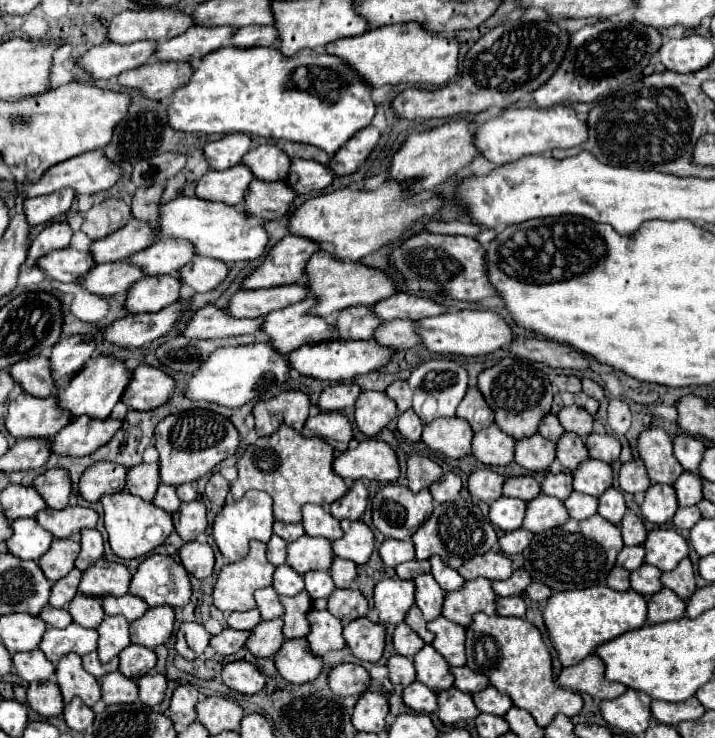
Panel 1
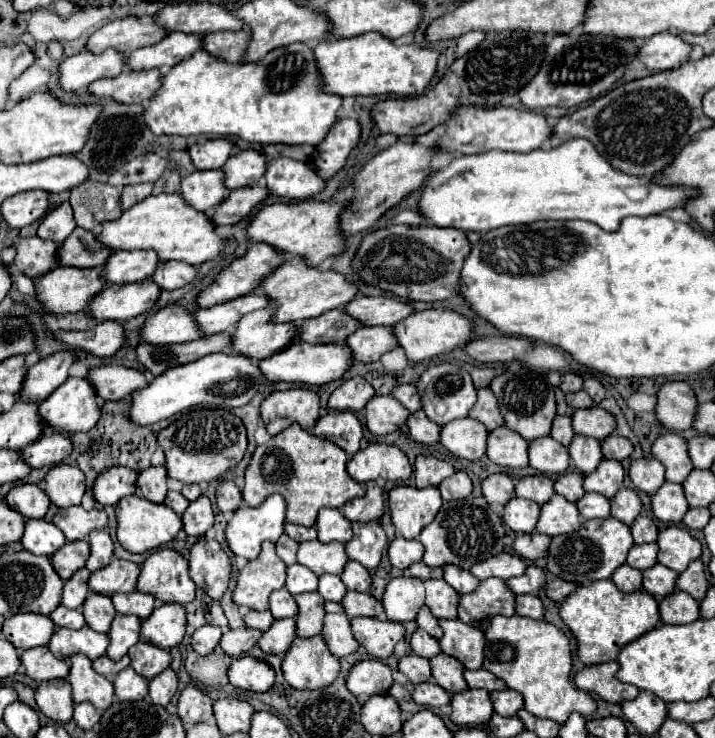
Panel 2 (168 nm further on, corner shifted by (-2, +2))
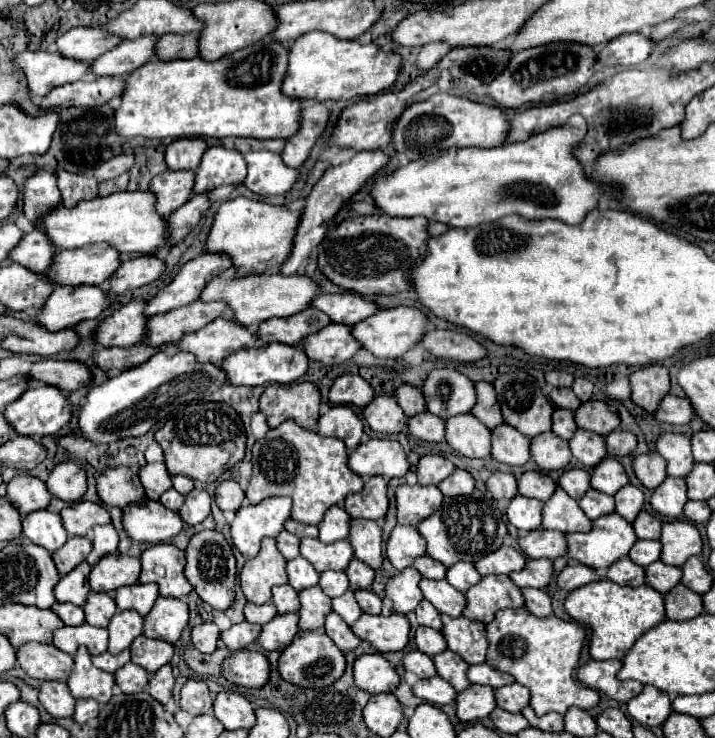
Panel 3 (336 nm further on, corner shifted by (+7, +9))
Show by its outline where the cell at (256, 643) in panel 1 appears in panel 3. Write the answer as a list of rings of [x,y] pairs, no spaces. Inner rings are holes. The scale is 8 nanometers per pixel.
[[[298,613],[276,615],[270,623],[262,627],[258,641],[266,651],[282,651],[292,643],[296,633],[298,633]]]

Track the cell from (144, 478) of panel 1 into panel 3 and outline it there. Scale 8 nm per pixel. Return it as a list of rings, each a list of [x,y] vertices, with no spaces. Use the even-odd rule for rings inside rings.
[[[148,463],[144,469],[140,469],[140,481],[148,499],[152,501],[158,501],[160,495],[172,487],[172,477],[164,463]]]

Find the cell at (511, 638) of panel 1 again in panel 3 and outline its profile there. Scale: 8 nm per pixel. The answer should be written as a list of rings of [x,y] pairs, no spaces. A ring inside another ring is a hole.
[[[502,609],[500,613],[496,613],[494,621],[486,625],[486,633],[488,633],[488,655],[486,655],[486,663],[506,671],[510,675],[514,675],[514,679],[528,687],[532,693],[530,705],[536,711],[536,715],[546,715],[546,713],[566,713],[570,707],[580,707],[580,709],[592,709],[598,705],[600,701],[600,693],[582,685],[576,677],[574,671],[578,667],[578,659],[580,659],[580,651],[586,639],[586,629],[582,625],[578,625],[576,621],[562,621],[558,617],[548,617],[548,619],[538,619],[532,613],[528,613],[528,609]]]

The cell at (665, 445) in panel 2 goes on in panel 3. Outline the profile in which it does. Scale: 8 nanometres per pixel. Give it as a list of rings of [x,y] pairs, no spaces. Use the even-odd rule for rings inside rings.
[[[664,433],[656,441],[658,453],[668,461],[668,475],[686,477],[694,467],[690,437],[680,433]]]

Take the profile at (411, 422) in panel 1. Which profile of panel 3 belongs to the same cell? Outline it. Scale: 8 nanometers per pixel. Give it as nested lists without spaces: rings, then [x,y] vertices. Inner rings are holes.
[[[424,411],[424,413],[420,413],[408,421],[408,431],[416,439],[440,443],[446,437],[446,421],[432,415],[430,411]]]

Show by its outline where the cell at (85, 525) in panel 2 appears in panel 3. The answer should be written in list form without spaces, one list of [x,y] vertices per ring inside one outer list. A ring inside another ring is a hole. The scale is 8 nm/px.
[[[78,501],[70,507],[62,509],[62,521],[70,537],[74,535],[88,535],[94,525],[110,523],[110,513],[106,507],[92,503],[92,501]]]

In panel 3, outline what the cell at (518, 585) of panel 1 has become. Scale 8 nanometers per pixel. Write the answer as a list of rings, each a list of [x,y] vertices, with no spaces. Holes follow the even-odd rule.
[[[530,559],[526,567],[518,573],[510,573],[510,579],[520,587],[546,589],[554,579],[554,567],[550,559]]]

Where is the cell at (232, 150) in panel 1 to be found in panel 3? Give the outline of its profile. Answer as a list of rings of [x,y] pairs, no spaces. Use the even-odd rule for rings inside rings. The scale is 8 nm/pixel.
[[[184,139],[172,141],[166,147],[164,161],[170,171],[194,171],[200,163],[200,157],[206,151],[206,143],[202,139]]]

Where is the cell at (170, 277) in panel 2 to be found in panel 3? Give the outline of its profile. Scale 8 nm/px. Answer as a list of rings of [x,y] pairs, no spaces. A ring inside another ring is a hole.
[[[136,257],[136,259],[124,261],[110,277],[108,295],[116,297],[130,289],[144,287],[156,281],[162,275],[162,271],[164,271],[164,261],[158,257]]]

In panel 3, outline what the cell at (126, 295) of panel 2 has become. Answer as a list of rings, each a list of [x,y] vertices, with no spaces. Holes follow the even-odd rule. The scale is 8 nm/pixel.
[[[78,285],[76,289],[54,287],[50,297],[40,307],[34,323],[48,331],[74,327],[84,319],[96,319],[110,305],[108,295],[100,287]]]

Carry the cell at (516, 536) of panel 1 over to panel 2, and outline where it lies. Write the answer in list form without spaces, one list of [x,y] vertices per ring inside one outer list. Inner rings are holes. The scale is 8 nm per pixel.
[[[537,532],[517,534],[517,538],[513,540],[513,550],[517,556],[525,560],[539,560],[541,556],[545,556],[545,548],[549,546],[549,540],[551,536],[537,534]]]

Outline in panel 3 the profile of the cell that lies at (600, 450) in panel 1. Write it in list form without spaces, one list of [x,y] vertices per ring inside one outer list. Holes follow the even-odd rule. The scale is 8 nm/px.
[[[616,429],[610,435],[606,435],[606,443],[608,443],[608,455],[610,457],[624,457],[636,449],[638,439],[634,433]]]

